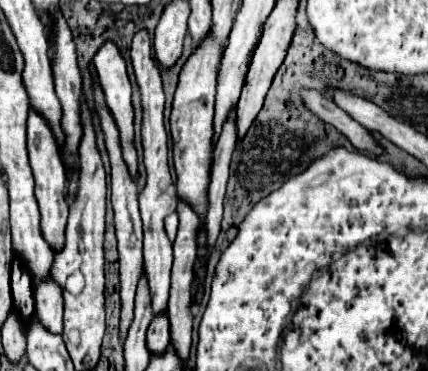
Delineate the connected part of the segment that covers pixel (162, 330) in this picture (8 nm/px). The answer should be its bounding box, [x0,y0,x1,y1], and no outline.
[146,315,170,353]

